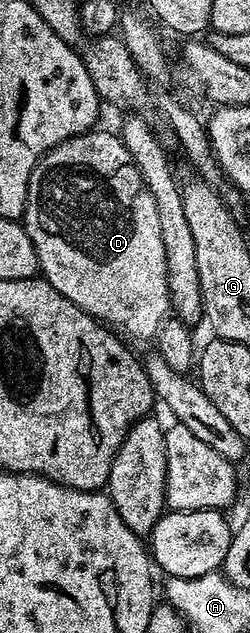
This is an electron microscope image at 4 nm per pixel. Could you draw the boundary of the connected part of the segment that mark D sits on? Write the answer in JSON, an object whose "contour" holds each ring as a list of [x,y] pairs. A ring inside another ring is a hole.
{"contour":[[[100,129],[84,131],[82,135],[64,139],[59,145],[51,148],[35,165],[35,169],[31,173],[23,226],[31,237],[31,245],[35,245],[40,274],[45,282],[50,283],[59,294],[70,299],[74,305],[93,316],[94,319],[104,321],[110,328],[120,332],[122,336],[130,335],[133,339],[151,339],[151,341],[158,338],[165,318],[171,315],[167,253],[163,247],[163,233],[159,233],[159,212],[155,209],[155,197],[151,197],[151,193],[145,187],[139,169],[133,164],[131,153],[127,153],[125,142],[122,141],[120,134],[113,132],[112,135],[111,132],[100,131]]]}

